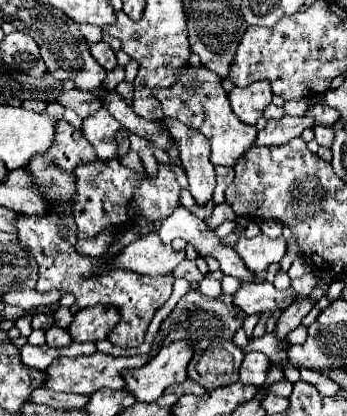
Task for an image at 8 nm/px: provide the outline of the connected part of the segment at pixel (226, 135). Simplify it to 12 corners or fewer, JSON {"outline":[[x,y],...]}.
{"outline":[[192,64],[156,89],[166,118],[210,140],[210,162],[234,166],[256,126],[234,116],[222,78]]}

